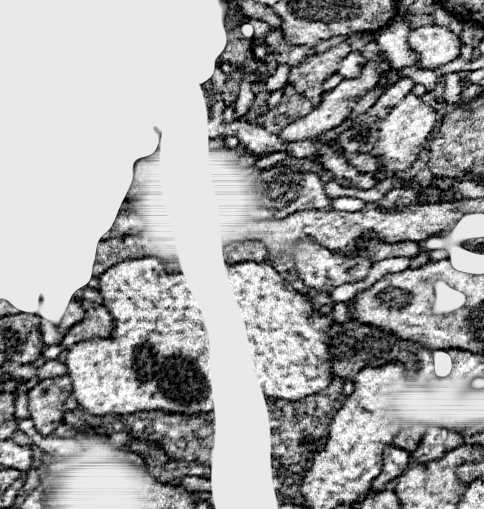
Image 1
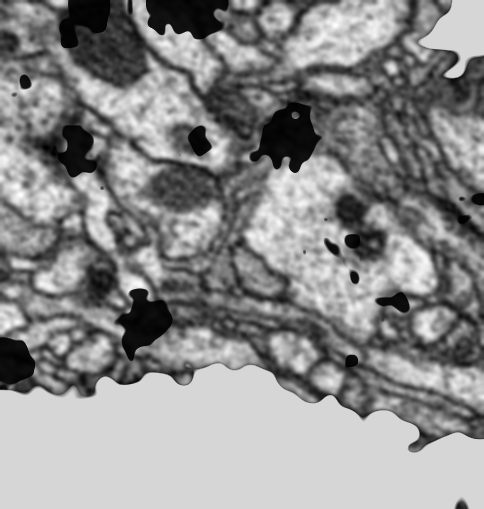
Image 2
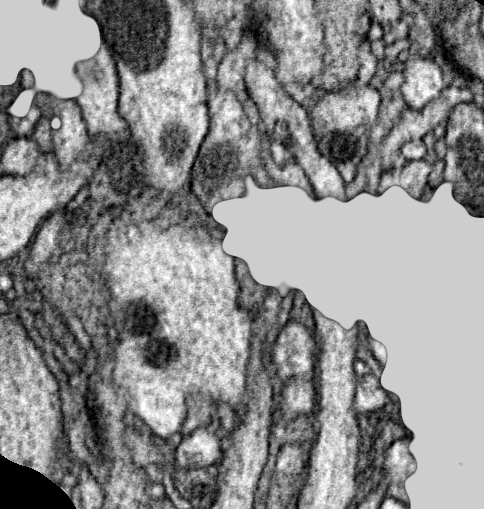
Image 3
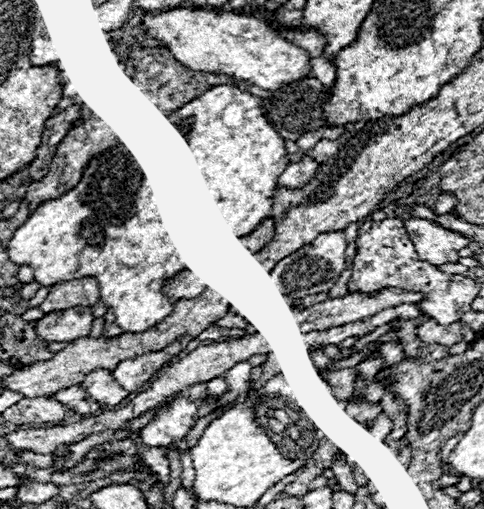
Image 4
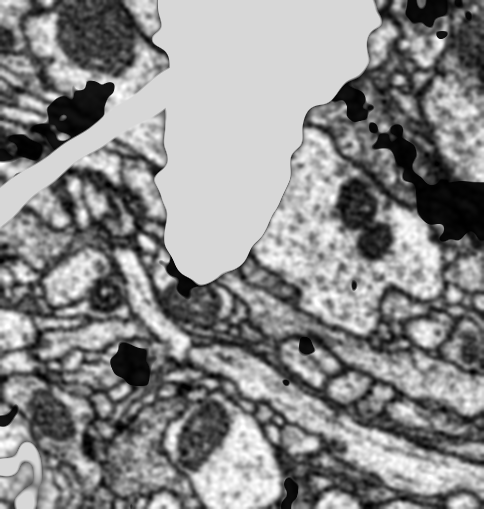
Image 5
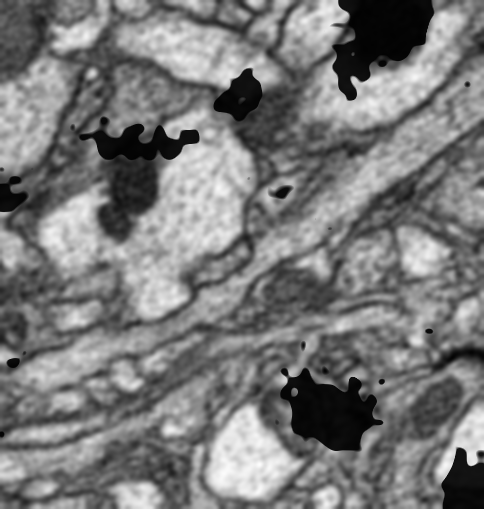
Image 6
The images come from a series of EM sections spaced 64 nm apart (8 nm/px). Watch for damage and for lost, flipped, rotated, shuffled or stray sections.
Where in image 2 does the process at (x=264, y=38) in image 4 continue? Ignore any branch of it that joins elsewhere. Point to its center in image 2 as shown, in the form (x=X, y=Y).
(x=372, y=15)

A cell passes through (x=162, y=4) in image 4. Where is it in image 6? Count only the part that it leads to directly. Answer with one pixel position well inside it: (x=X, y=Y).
(x=128, y=2)

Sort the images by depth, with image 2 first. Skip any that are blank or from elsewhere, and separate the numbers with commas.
2, 3, 5, 1, 6, 4

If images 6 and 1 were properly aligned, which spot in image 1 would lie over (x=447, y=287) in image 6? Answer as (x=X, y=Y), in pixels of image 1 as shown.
(x=411, y=89)

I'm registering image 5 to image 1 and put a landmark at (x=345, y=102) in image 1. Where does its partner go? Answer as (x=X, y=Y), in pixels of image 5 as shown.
(x=98, y=331)

